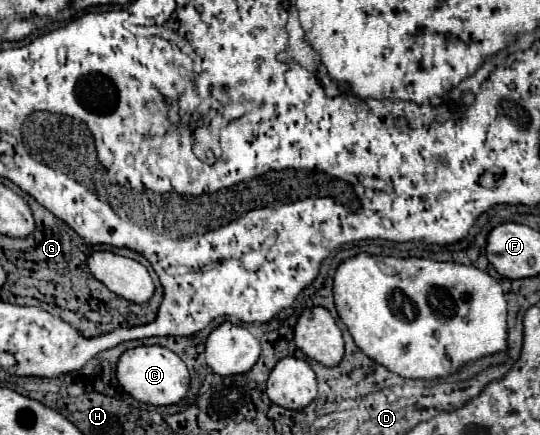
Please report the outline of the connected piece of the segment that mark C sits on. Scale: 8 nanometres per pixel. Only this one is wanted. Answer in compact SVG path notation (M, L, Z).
M138 346L126 350L118 360L116 376L120 386L130 396L134 396L138 402L152 404L152 406L178 404L190 388L190 374L186 364L180 360L180 356L176 356L172 350L164 346Z

